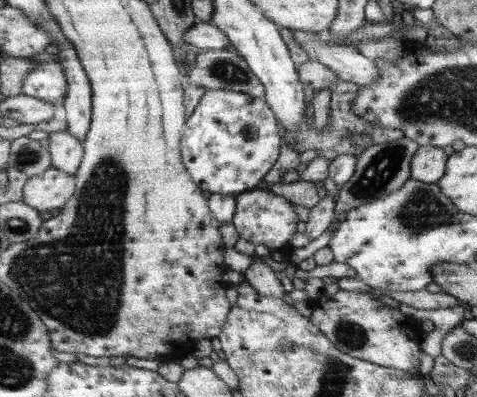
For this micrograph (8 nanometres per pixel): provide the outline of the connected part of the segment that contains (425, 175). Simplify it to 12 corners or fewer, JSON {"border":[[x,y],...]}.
{"border":[[436,145],[420,146],[411,177],[439,183],[449,162]]}

